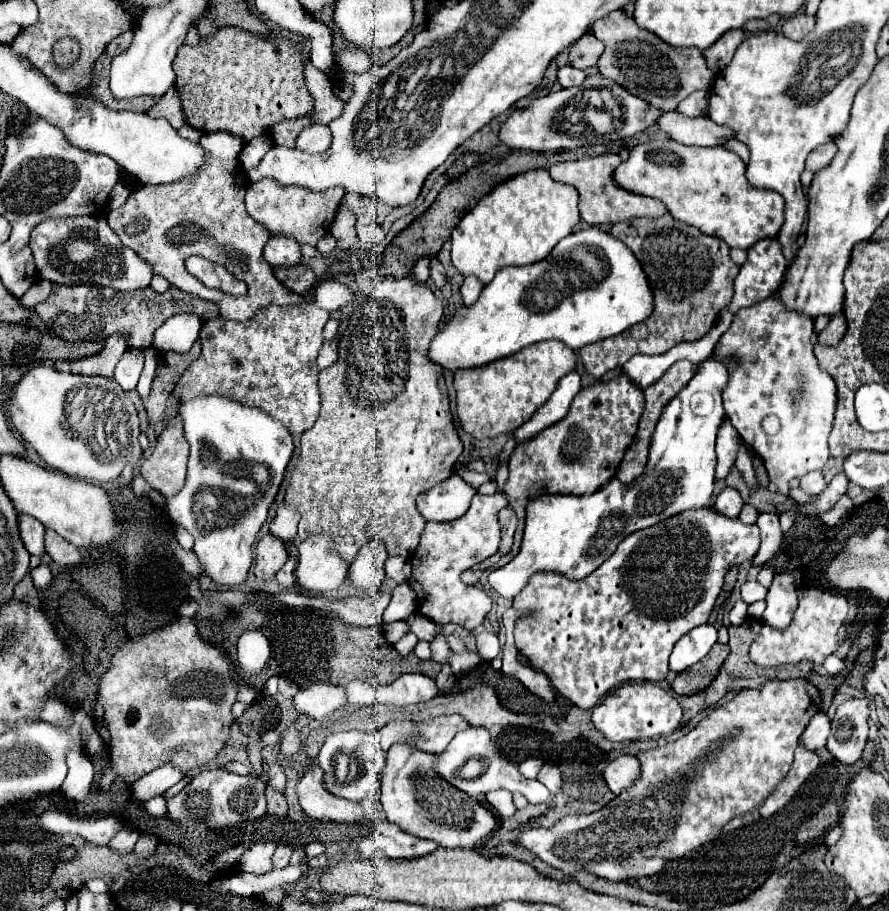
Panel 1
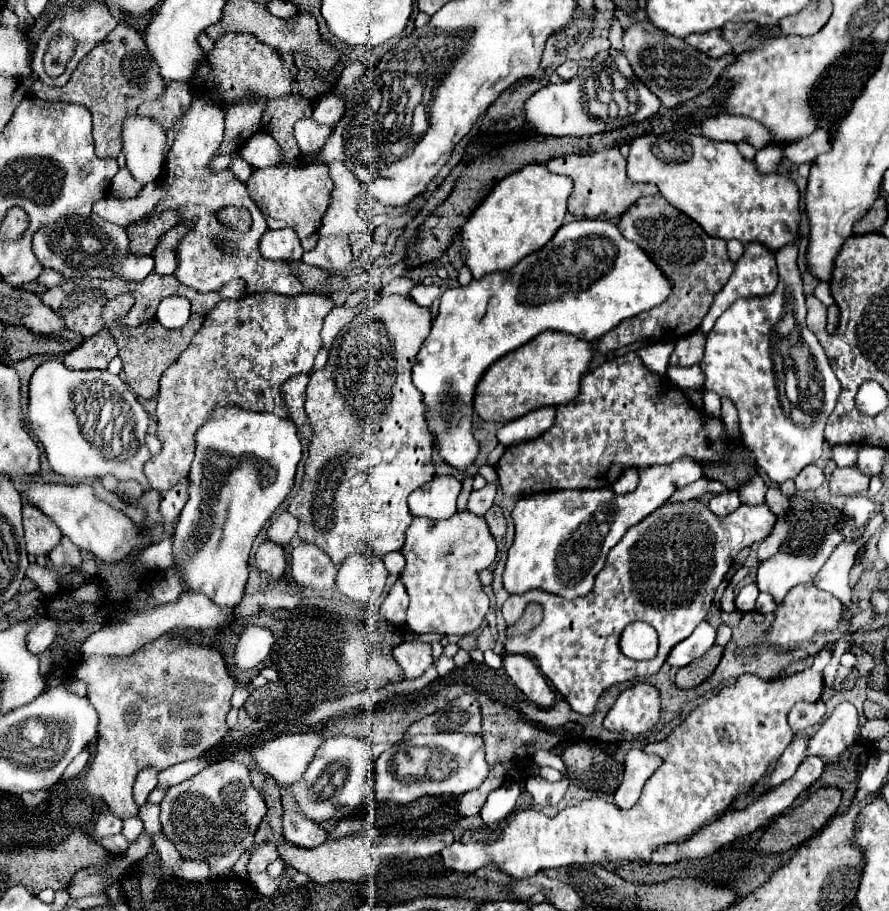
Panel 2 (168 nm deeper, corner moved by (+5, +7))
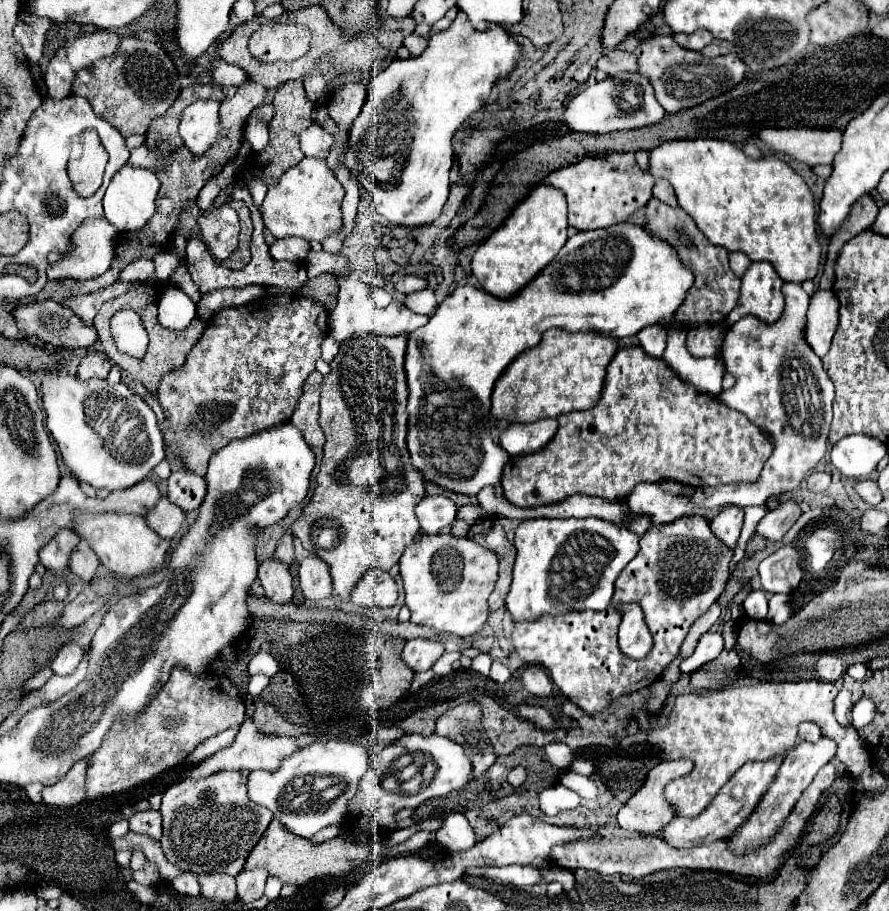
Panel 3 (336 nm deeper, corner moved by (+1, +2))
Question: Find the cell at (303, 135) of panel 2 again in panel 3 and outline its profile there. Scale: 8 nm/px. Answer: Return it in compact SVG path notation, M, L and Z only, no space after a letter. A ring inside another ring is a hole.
M313 123L301 133L301 151L305 153L305 157L325 159L331 143L333 143L333 135L321 129L317 123Z

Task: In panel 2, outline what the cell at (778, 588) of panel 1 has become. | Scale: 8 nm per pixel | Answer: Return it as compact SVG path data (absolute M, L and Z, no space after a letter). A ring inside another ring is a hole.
M831 534L827 540L815 548L815 558L807 554L783 554L777 552L775 558L767 558L757 568L757 588L761 592L769 592L775 596L777 602L785 598L785 594L801 582L811 582L823 562L827 560L829 552L843 540L841 534Z

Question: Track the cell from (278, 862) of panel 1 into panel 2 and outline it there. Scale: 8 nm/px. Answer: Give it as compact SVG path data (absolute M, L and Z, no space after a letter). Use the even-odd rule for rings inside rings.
M267 842L267 844L261 844L255 852L253 852L253 856L251 856L251 860L249 860L249 864L247 864L247 878L249 878L249 872L265 872L265 868L271 864L271 862L275 862L277 860L277 856L275 856L275 846L271 844L271 842Z

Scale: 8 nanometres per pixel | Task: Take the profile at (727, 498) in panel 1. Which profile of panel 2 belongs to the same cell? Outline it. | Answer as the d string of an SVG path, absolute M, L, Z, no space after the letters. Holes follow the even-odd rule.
M731 490L731 492L725 492L725 494L715 494L715 496L711 498L709 510L711 510L715 516L729 516L729 514L735 512L739 506L741 506L739 494L737 494L735 490Z

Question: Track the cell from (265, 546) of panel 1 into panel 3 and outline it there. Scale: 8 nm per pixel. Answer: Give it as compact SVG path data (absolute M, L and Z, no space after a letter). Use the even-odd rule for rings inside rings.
M275 557L265 559L259 565L259 581L271 603L289 603L291 601L293 581L291 581L287 563L281 563Z

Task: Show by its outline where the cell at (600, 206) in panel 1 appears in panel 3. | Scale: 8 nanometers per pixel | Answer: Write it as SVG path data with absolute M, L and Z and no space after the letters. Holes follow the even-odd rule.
M609 153L599 157L585 157L579 163L551 171L545 177L547 185L563 189L569 207L569 225L583 229L611 227L629 221L629 217L645 207L653 197L655 181L639 169L633 153Z

